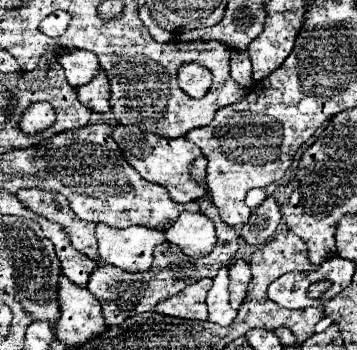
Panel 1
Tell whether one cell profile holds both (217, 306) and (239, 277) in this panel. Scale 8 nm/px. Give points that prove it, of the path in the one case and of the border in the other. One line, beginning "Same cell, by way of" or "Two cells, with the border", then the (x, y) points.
Two cells, with the border (229, 267), (229, 299), (232, 308), (237, 309)

